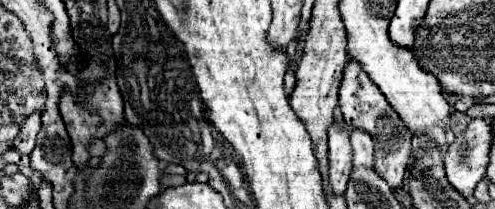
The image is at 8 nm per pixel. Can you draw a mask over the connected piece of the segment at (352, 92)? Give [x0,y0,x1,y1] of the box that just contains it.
[339,61,411,191]

